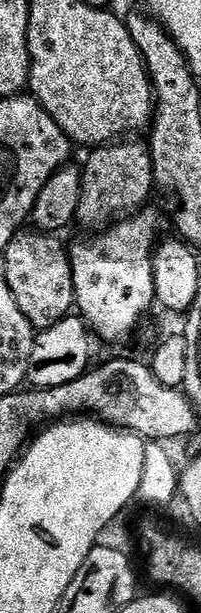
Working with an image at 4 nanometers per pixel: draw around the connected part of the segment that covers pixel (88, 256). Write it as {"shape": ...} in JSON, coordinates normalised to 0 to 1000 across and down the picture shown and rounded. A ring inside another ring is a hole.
{"shape":[[[711,339],[642,352],[612,354],[602,359],[572,361],[542,372],[512,374],[473,385],[453,395],[388,395],[373,401],[343,403],[348,429],[358,431],[358,457],[368,458],[368,491],[378,506],[393,514],[458,533],[463,543],[488,545],[537,558],[587,558],[602,551],[627,551],[687,530],[706,525],[706,517],[741,509],[746,504],[771,504],[776,494],[766,489],[766,403],[796,393],[786,380],[806,375],[806,356],[776,344],[751,339]]]}

